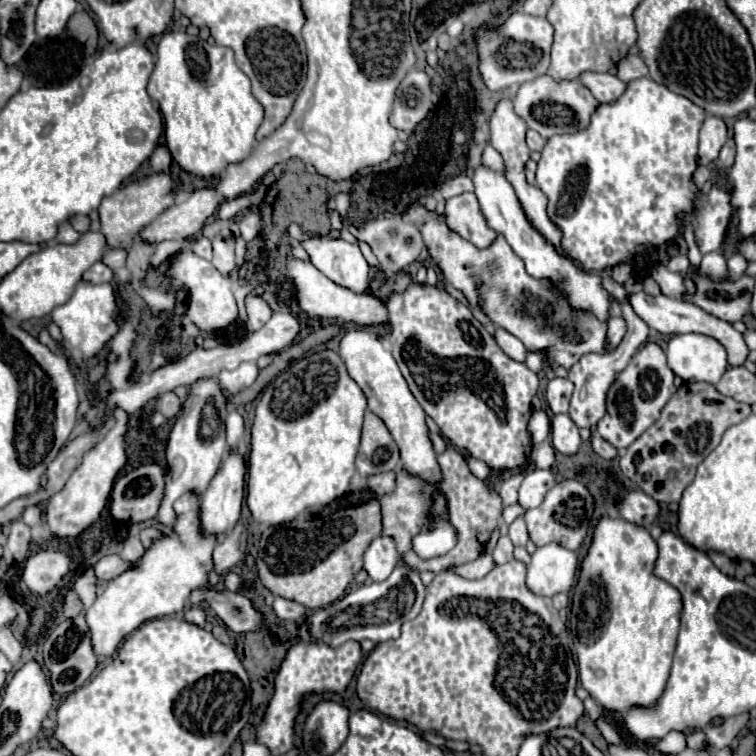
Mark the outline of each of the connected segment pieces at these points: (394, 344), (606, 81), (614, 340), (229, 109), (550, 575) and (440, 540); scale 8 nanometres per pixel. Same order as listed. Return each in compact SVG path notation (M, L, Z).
M432 285L424 289L406 289L404 293L388 295L390 311L390 347L400 371L422 405L440 427L442 435L456 447L468 449L470 457L482 459L494 469L522 467L532 451L532 439L528 433L528 419L532 415L532 397L538 393L538 375L524 363L512 361L494 341L494 337L474 319L472 311L454 299L448 291Z
M582 73L580 81L592 91L592 95L600 103L616 101L626 91L626 87L628 87L624 81L620 81L612 73Z
M612 317L608 321L608 345L616 347L626 333L626 321L622 317Z
M186 31L164 33L156 47L156 67L148 83L148 93L160 103L166 147L184 171L208 179L222 173L228 163L242 161L252 153L256 143L254 135L264 117L264 109L260 109L260 103L252 97L250 81L236 65L232 49L202 41L198 35Z
M548 543L532 553L526 585L536 595L552 597L556 593L566 593L572 589L576 571L576 553L560 547L558 543Z
M438 497L434 501L434 527L418 533L412 539L412 547L422 559L432 559L436 555L448 553L454 545L456 545L456 533L446 521L446 501L444 497Z

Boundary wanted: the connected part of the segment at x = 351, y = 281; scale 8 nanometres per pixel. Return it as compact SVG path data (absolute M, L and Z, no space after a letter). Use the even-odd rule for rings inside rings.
M306 233L302 247L306 249L312 265L320 269L334 283L348 287L356 293L368 291L370 287L370 265L360 253L358 245L344 239L328 239Z

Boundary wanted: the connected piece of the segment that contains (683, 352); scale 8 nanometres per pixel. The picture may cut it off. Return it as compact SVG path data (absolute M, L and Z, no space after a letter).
M700 333L674 335L666 349L670 369L684 381L718 383L728 367L726 349L714 337Z

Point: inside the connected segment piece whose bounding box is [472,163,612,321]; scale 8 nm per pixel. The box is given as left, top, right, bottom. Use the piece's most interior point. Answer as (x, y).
(496, 196)

